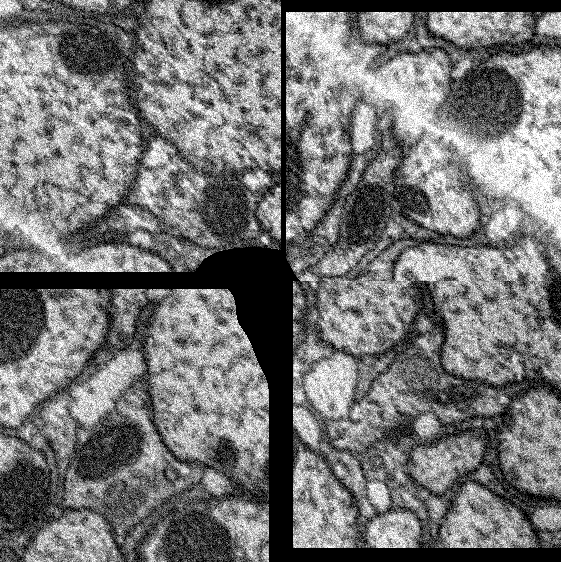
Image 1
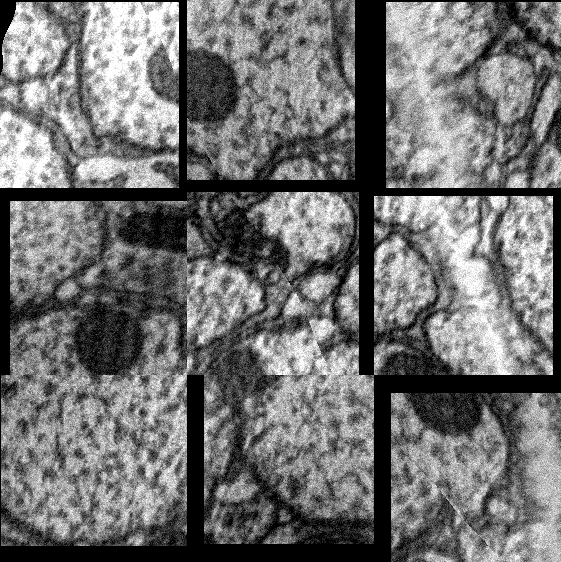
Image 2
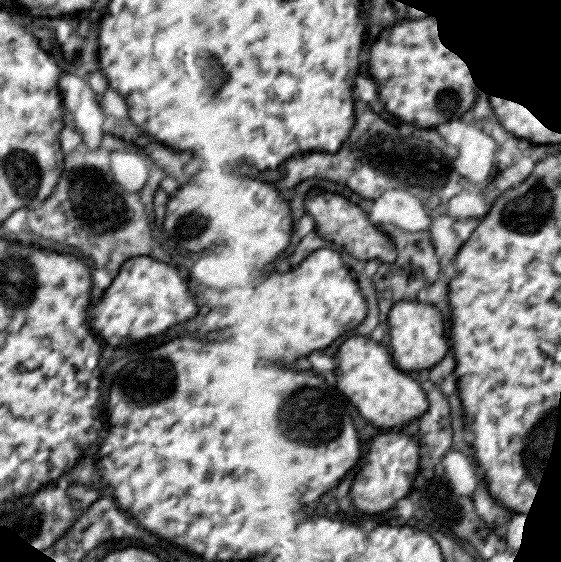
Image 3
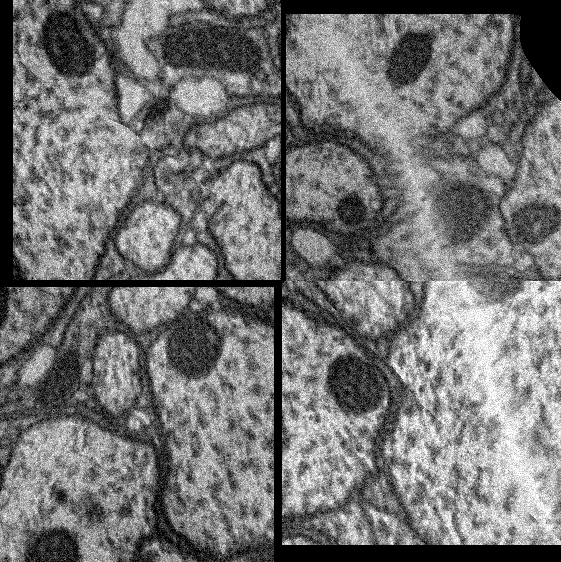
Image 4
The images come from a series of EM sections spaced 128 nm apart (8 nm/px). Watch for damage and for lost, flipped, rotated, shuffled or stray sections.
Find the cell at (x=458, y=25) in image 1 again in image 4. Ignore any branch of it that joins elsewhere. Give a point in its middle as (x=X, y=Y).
(x=265, y=249)

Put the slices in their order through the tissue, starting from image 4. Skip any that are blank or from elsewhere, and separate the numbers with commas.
4, 3, 2, 1

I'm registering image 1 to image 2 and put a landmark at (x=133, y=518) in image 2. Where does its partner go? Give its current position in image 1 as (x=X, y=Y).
(x=248, y=154)

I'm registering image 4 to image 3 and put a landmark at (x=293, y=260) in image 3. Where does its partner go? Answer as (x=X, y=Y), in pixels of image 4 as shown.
(x=266, y=183)

